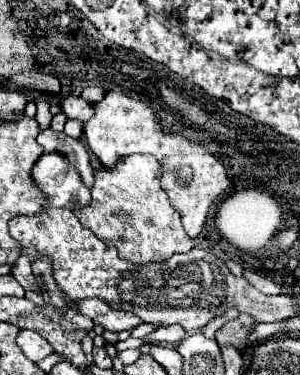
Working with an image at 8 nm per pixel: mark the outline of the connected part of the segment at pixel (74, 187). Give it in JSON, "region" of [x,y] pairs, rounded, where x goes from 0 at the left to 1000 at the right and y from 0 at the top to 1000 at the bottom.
{"region":[[[197,405],[143,411],[103,448],[103,469],[163,528],[163,549],[250,555],[303,539],[303,501],[277,496],[250,443],[230,443]]]}

